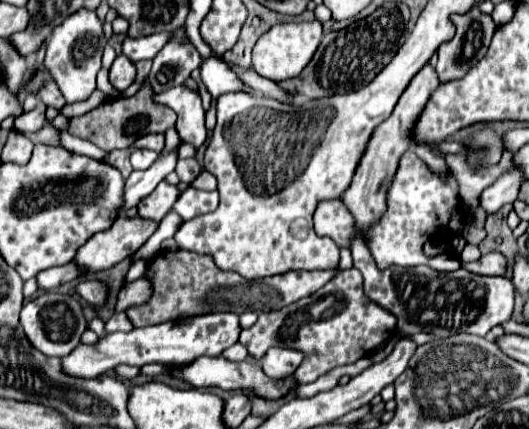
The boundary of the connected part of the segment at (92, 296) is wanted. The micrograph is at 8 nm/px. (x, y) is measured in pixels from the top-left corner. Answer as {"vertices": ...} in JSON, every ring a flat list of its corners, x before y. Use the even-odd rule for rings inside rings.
{"vertices":[[83,280,77,284,77,292,91,304,103,304,107,300,107,286,97,280]]}

